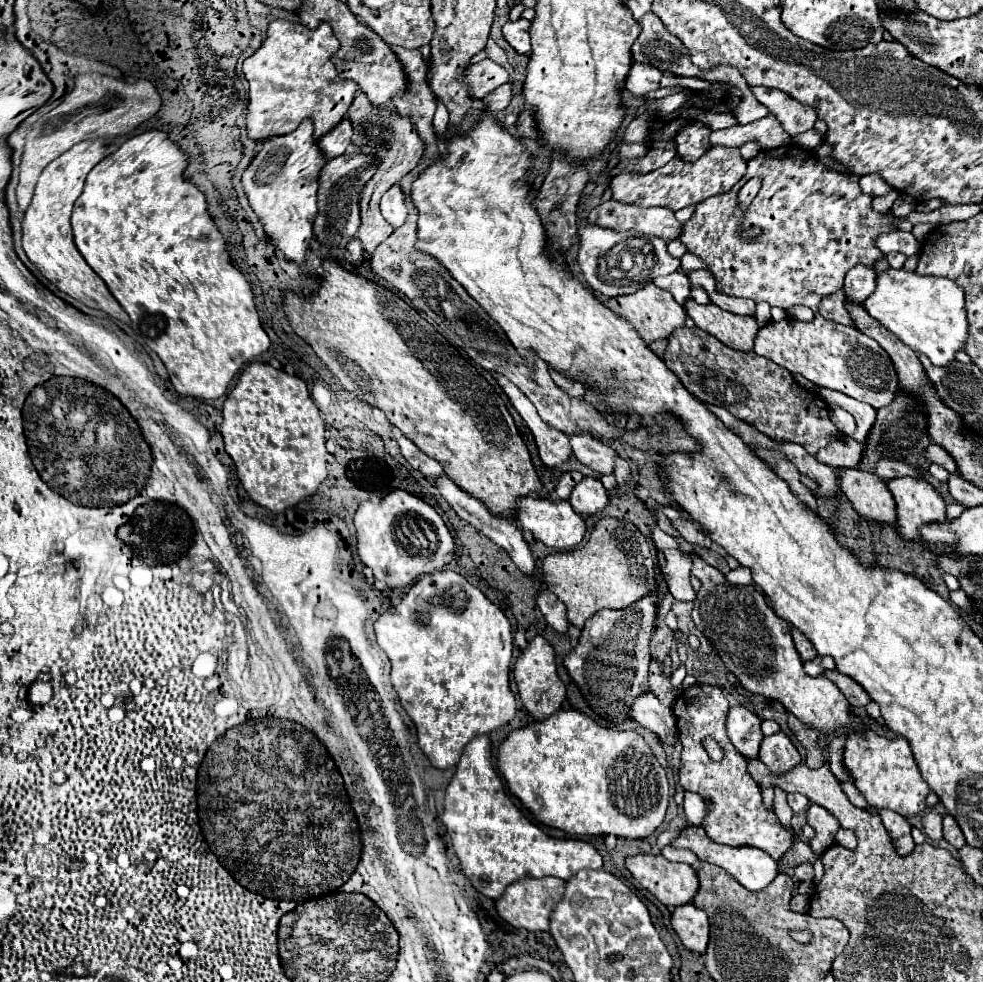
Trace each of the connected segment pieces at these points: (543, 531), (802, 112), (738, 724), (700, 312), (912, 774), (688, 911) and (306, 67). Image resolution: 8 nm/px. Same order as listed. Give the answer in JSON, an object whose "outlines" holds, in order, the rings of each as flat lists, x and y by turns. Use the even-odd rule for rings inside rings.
{"outlines":[[[523,497,517,505,517,525,523,531,531,531,533,537,551,549,569,549,583,541,585,521,571,509,569,501,553,501,541,497]],[[749,87,749,89,757,97,757,101,763,103,779,119,779,123,791,137,813,129,813,123,817,119,813,107,805,107,803,103,797,103,797,99,785,95,783,91,773,91,769,87]],[[729,707,725,725,733,747,749,759,759,759,759,745,763,741,761,719,745,707]],[[689,299,685,311,699,329,717,337,723,345,735,351,753,351,753,339,759,331,755,317,727,313,713,303,699,305,693,303,693,299]],[[867,731,863,737,853,733,849,735,845,745,845,767,851,771,853,783,865,795,871,807,885,807,897,811,899,815,917,815,925,811,929,785,921,777,921,771,905,737,897,737,897,741,891,741,875,735,873,731]],[[687,903,673,911,671,925,679,935,685,949,695,953,705,953,709,941,709,921,705,911,697,909,695,905]],[[283,19,269,25,263,45,243,61,243,73,249,81,245,115,249,139,261,143,269,137,287,135,289,131,295,131,301,121,311,119,315,125,315,139,319,141,345,119,357,93,357,85,353,81,333,81,337,71,329,59,337,47,339,43,327,23,321,23,313,31]]]}

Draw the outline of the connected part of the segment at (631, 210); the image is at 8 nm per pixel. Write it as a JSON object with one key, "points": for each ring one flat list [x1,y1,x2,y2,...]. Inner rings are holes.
{"points":[[605,201,589,213,589,223,599,223,615,231,635,231,639,235,655,235,663,241,681,237,683,223,679,223,667,207,639,207,617,201]]}

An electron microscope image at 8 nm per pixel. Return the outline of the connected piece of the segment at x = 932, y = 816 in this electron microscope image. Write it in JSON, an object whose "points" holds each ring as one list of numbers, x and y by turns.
{"points":[[927,809,925,815,921,817,925,835,927,835,933,843,937,843,939,839,943,839,943,833,941,833,941,821,943,821,943,817,941,817,935,809]]}

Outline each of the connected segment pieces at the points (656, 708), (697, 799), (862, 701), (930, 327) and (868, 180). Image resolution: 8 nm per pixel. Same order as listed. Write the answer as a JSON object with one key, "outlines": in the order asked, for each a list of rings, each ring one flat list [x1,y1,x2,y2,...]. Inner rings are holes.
{"outlines":[[[647,693,645,697,639,697,637,703,633,703,631,717,641,727,655,733,661,743,669,747,675,745,675,715,671,707,663,705,653,693]],[[685,793,683,809,685,809,685,817,691,825,701,825,709,811,709,803,705,803,705,799,697,793]],[[837,669,825,671,825,677,831,679,831,681,839,687,839,691,847,697,847,701,849,701,853,707,865,707,865,705,871,703,871,699,869,699,869,695,865,693,865,689,863,689,861,685,857,685,853,679,849,679,847,675,839,675]],[[885,269,877,275,877,289,865,299,865,309,871,317,875,317,881,325,893,331,903,343,907,343,913,351,927,355,933,365,943,367,955,359,955,353,963,349,967,339,967,315,965,315,965,293,957,283,945,277,921,277,917,273,909,273,905,269]],[[877,173,863,175,863,177,859,179,859,185,861,185,861,191,865,191,865,195,869,195,869,197,879,197,879,195,885,195,885,193,893,191,893,189,881,179,881,175,877,175]]]}

